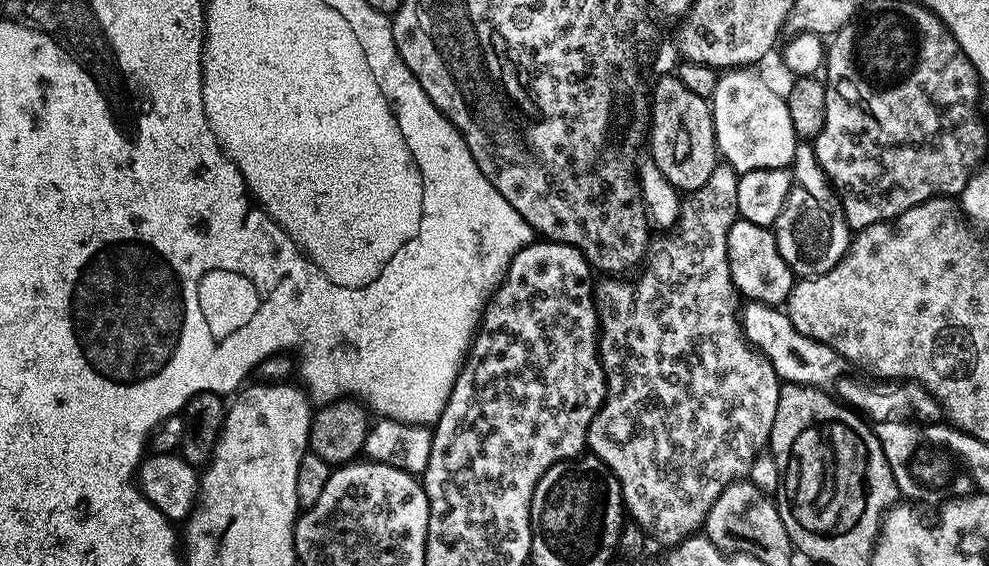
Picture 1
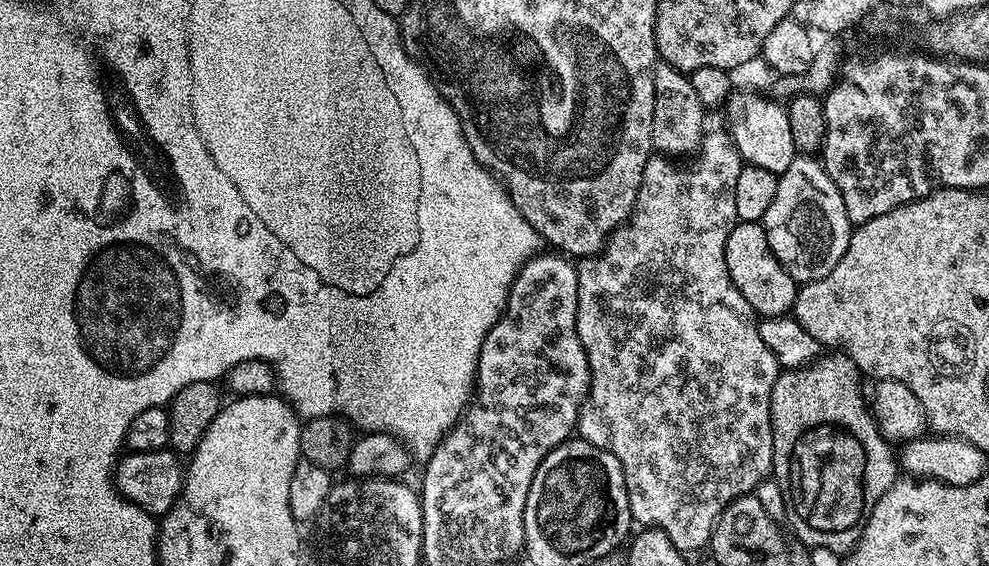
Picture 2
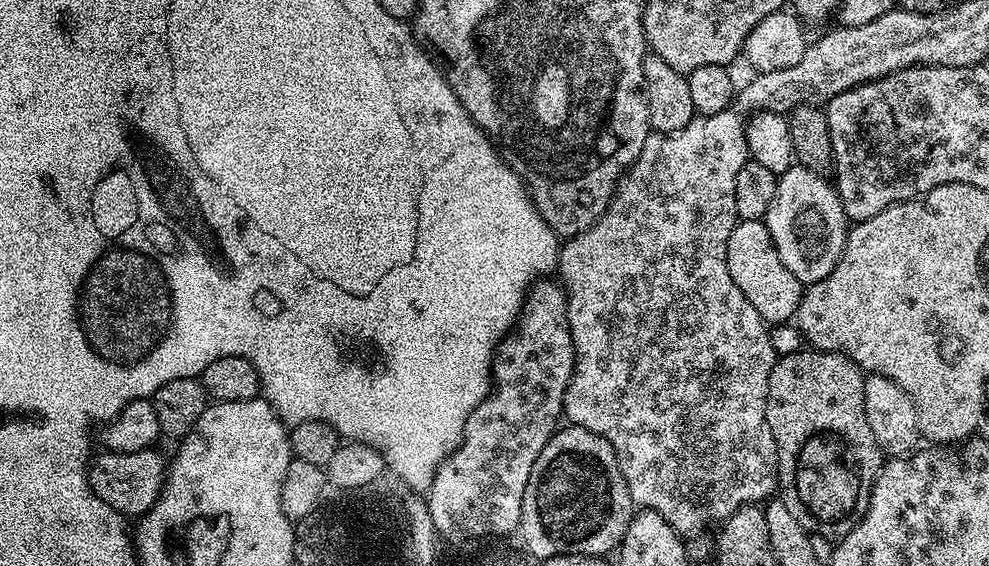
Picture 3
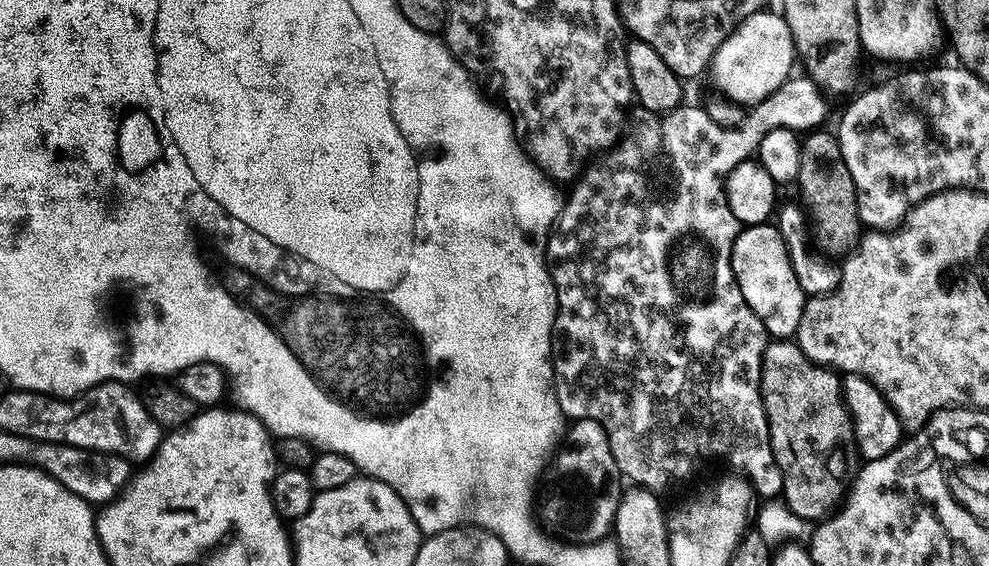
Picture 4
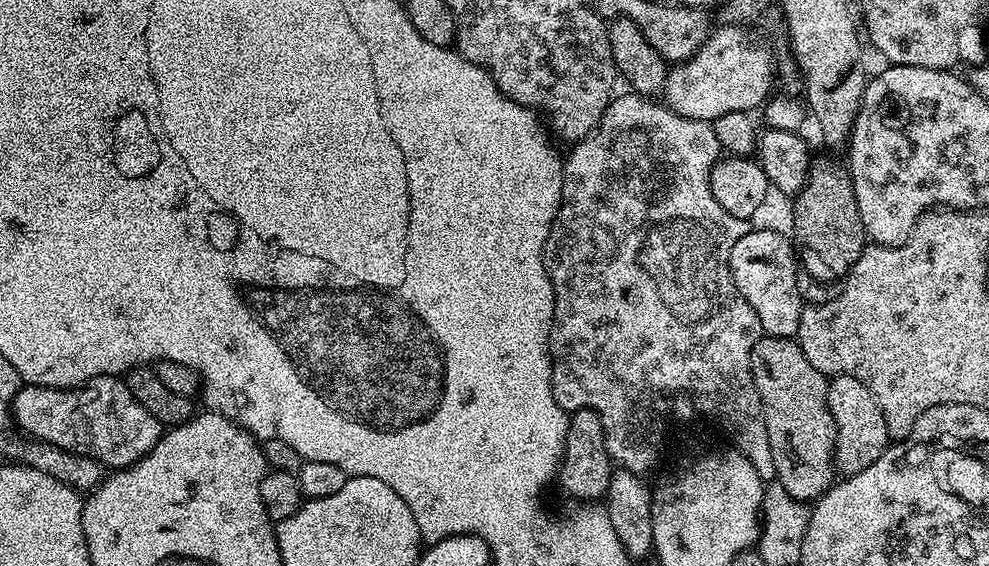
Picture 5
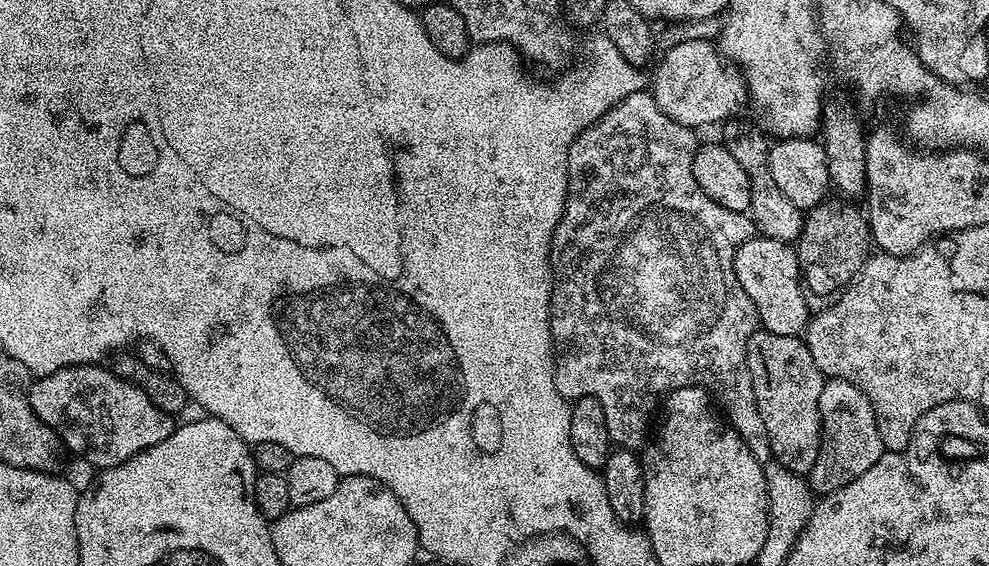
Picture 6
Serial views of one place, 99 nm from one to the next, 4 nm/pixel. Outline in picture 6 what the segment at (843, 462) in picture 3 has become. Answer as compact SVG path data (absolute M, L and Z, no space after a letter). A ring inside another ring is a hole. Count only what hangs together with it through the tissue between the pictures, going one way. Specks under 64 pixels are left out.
M757 330L746 346L746 366L750 370L750 382L754 386L754 398L758 402L758 414L766 426L768 441L775 463L794 470L807 470L815 462L814 450L820 450L820 411L818 398L826 379L814 362L807 343L800 336L787 336Z

